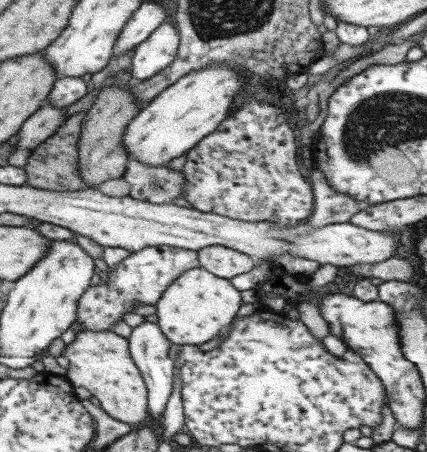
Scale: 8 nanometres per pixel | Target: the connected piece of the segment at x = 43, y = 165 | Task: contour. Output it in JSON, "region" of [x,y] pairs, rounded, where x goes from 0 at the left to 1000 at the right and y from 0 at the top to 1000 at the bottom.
{"region":[[[192,248],[162,259],[126,296],[112,303],[115,308],[108,308],[80,330],[80,336],[70,338],[61,365],[54,369],[61,392],[66,392],[61,407],[80,416],[122,423],[178,423],[208,414],[197,405],[197,396],[187,392],[187,378],[183,378],[180,314],[187,305],[197,257],[199,248]]]}

